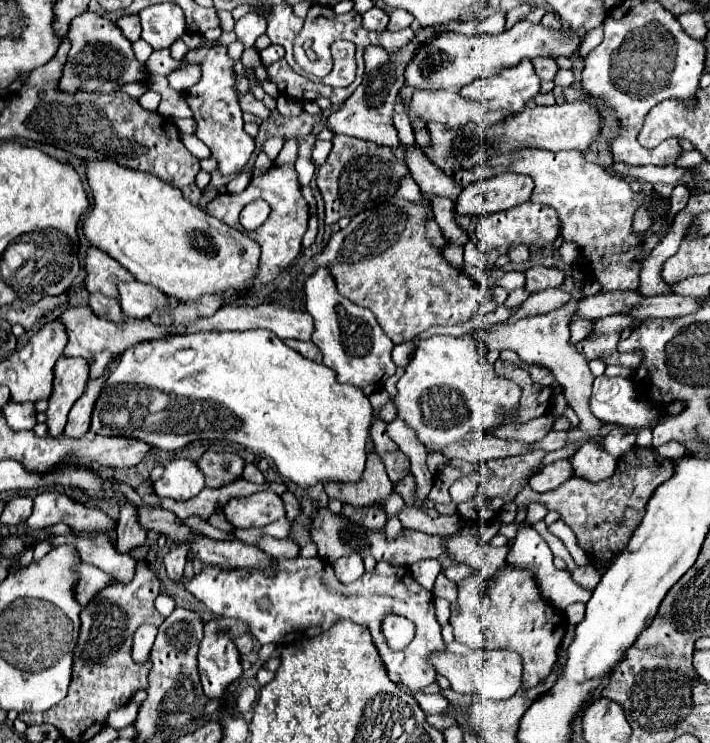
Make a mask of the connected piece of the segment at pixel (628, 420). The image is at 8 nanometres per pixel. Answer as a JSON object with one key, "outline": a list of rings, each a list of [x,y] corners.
{"outline":[[[596,377],[594,379],[594,393],[590,399],[590,409],[592,413],[602,419],[602,423],[614,423],[614,425],[624,425],[626,429],[654,429],[658,421],[662,419],[662,409],[648,401],[642,391],[636,389],[634,381],[624,379],[624,377]]]}

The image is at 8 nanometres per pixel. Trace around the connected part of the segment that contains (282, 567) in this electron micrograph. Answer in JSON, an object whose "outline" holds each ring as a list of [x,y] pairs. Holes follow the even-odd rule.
{"outline":[[[274,557],[272,569],[274,575],[270,577],[260,569],[226,571],[220,567],[204,567],[192,579],[182,577],[180,583],[216,615],[244,621],[250,627],[250,635],[256,637],[260,645],[290,645],[324,633],[338,619],[350,619],[370,629],[382,661],[392,663],[386,665],[386,669],[394,683],[406,685],[410,693],[416,693],[436,679],[436,669],[430,665],[428,657],[436,651],[446,651],[446,643],[442,641],[440,625],[434,617],[434,595],[414,581],[406,565],[390,565],[380,561],[374,571],[364,573],[348,585],[340,583],[332,571],[332,565],[320,557]],[[392,609],[406,609],[406,619],[416,625],[416,639],[400,651],[392,651],[382,635],[382,621],[392,613]]]}

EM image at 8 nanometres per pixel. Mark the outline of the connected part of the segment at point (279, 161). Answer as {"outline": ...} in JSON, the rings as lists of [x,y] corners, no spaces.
{"outline":[[[289,137],[278,155],[275,164],[280,166],[288,163],[295,163],[298,158],[298,145],[295,137]]]}

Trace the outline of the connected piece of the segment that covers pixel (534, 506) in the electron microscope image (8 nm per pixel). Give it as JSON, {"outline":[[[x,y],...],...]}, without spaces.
{"outline":[[[530,503],[528,505],[528,515],[526,515],[526,525],[532,525],[534,521],[540,521],[540,519],[544,519],[546,517],[546,513],[548,513],[548,509],[542,505],[542,503]]]}

